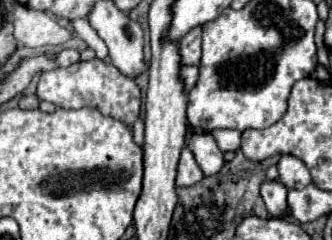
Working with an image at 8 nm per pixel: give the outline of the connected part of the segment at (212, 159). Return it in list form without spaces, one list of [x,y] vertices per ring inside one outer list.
[[[192,132],[186,146],[192,150],[192,154],[196,156],[196,162],[200,164],[200,168],[206,176],[216,174],[222,168],[224,154],[218,148],[218,144],[210,132],[202,132],[202,134]]]

